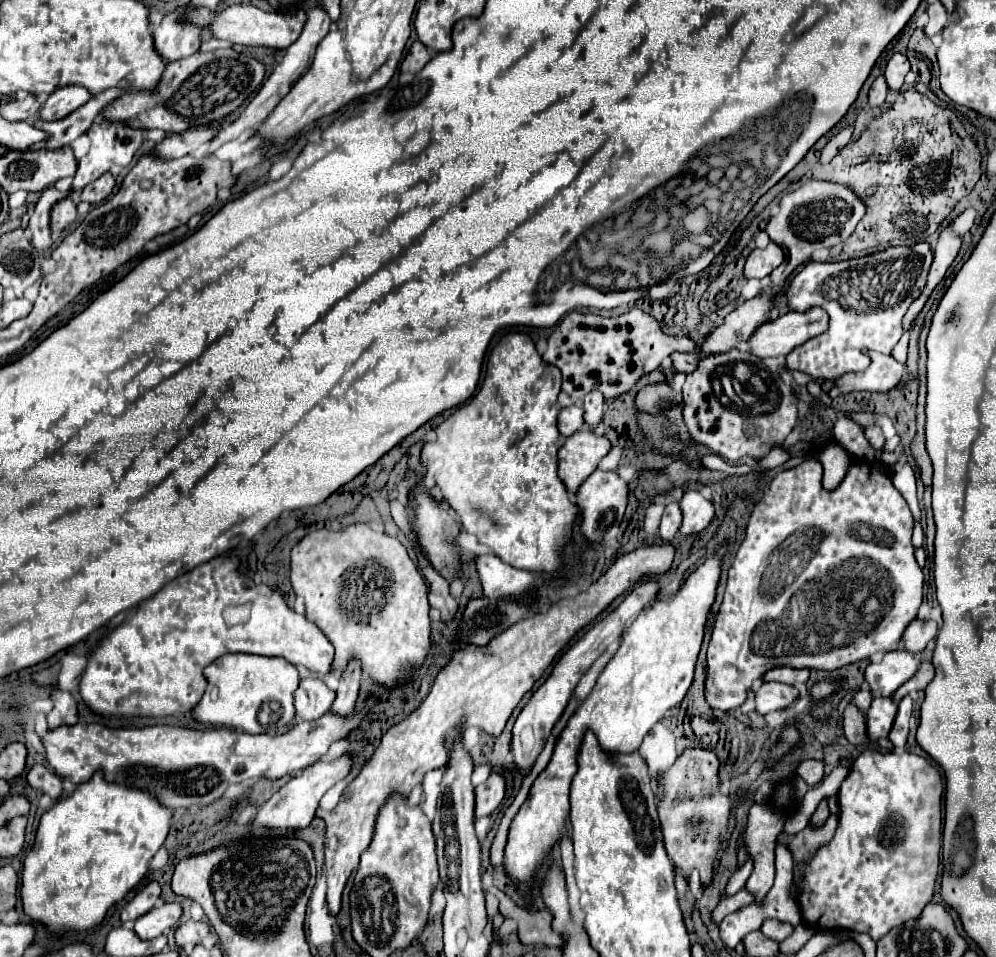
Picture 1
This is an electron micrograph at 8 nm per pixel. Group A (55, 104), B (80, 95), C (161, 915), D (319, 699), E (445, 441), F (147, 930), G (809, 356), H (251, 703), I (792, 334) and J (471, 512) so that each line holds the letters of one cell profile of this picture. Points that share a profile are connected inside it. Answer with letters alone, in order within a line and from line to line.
A B
C F
D
E J
G
H
I

